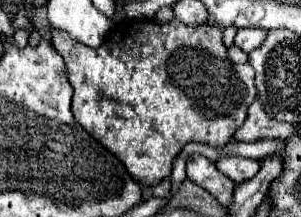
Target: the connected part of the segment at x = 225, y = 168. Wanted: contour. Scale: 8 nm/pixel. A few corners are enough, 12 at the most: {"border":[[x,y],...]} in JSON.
{"border":[[226,155],[216,167],[239,186],[257,174],[259,162]]}

